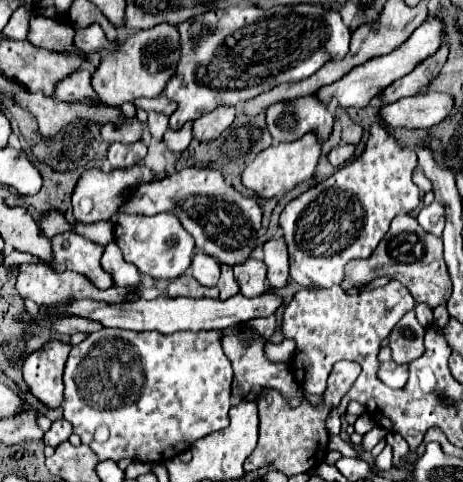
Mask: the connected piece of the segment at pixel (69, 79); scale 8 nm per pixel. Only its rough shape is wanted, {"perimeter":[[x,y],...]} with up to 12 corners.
{"perimeter":[[91,70],[65,76],[55,86],[63,102],[99,102],[91,84]]}

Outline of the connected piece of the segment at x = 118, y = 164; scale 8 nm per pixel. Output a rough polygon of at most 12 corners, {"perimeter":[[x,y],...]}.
{"perimeter":[[143,142],[111,144],[113,170],[139,164],[147,154]]}

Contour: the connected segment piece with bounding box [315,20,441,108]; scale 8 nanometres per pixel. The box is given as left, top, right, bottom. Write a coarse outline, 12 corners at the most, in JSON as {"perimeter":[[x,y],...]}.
{"perimeter":[[423,22],[399,48],[355,66],[315,98],[363,108],[441,46]]}

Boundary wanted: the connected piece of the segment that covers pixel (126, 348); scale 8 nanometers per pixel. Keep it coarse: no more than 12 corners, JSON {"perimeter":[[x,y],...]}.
{"perimeter":[[103,328],[63,412],[99,460],[229,426],[223,330]]}

